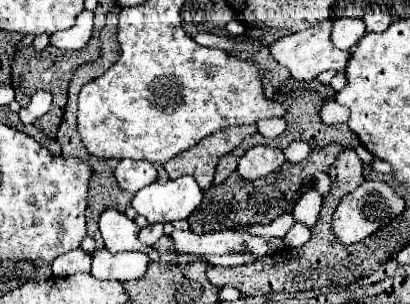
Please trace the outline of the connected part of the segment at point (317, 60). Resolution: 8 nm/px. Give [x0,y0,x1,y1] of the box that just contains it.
[269,20,349,82]

